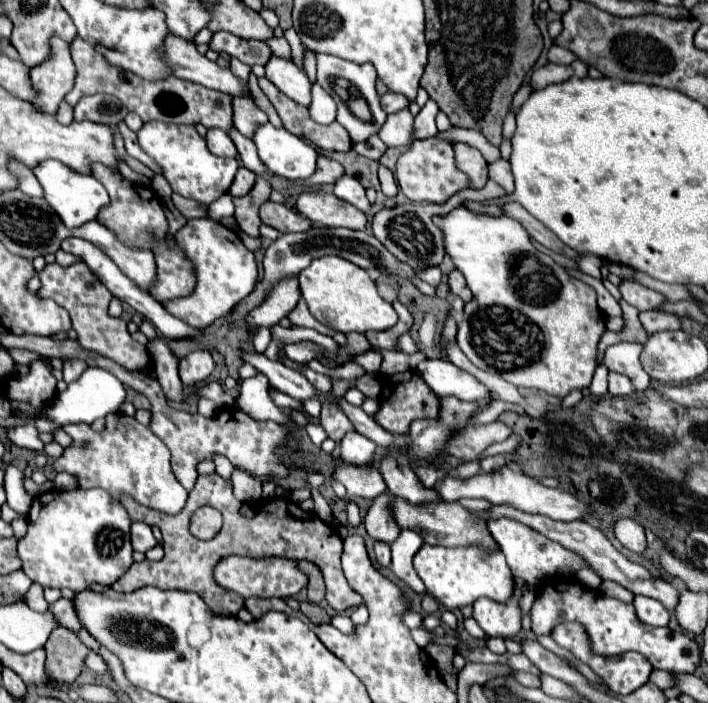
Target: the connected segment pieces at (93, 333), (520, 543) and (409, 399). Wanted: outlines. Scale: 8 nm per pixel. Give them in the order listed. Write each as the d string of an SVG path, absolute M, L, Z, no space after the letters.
M76 262L72 266L48 264L38 274L38 278L42 280L42 290L38 294L44 298L52 298L54 302L58 302L62 308L68 310L82 348L102 354L128 370L142 370L142 368L150 366L150 356L148 356L146 346L132 340L132 336L126 328L126 322L122 318L112 318L108 314L108 304L112 300L112 294L108 292L108 288L104 288L104 284L100 284L92 276L92 272L88 272L88 268L84 268L84 264L80 264L80 262Z
M500 518L500 520L488 522L488 530L490 530L492 538L496 540L500 552L506 556L506 562L508 562L512 574L516 578L522 578L530 586L536 586L536 584L552 578L556 568L560 568L560 564L572 564L572 568L576 568L576 572L580 568L588 568L584 564L584 560L580 560L580 556L576 556L576 552L562 548L560 544L548 540L546 536L540 536L536 530L530 530L528 526L524 526L520 522Z
M410 372L408 378L398 382L390 394L382 394L376 422L392 434L406 436L414 420L436 420L438 410L440 404L436 396L428 392L428 386L420 376Z

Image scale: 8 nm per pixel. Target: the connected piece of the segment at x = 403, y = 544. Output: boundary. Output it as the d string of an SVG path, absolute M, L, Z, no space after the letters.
M402 532L392 544L392 572L398 576L398 580L404 580L414 594L426 594L424 582L416 576L412 568L412 558L420 550L422 540L416 536L416 532Z

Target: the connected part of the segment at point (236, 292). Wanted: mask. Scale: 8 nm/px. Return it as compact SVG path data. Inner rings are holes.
M188 220L184 228L176 232L176 240L188 252L188 258L196 266L198 286L192 296L174 300L172 304L164 304L168 312L180 316L192 328L206 328L214 320L224 318L240 300L244 300L256 286L258 268L254 254L242 244L236 232L228 230L220 222L214 220Z

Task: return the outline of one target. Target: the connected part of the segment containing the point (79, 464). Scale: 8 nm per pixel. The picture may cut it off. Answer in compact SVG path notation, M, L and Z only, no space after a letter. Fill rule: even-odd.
M124 414L106 416L106 430L94 432L86 424L62 426L62 430L74 440L74 446L66 448L64 456L54 460L56 472L70 472L78 478L82 488L104 488L116 498L120 492L128 492L142 506L176 514L186 504L188 492L180 486L172 474L168 446L148 428Z

